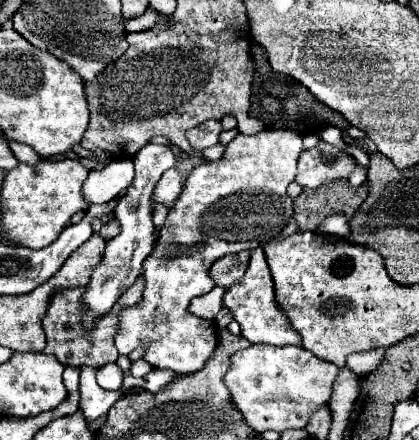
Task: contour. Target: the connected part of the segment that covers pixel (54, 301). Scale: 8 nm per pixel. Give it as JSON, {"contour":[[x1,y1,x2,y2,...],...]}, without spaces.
{"contour":[[142,276,138,278,138,282,124,292,124,296,120,296,120,304,116,306,116,312,112,312,112,316,104,316,104,320,100,320,100,324,96,326,96,332,92,332,92,336,84,336,84,332,80,332,80,312,76,312,76,308,80,308,80,296,84,294,84,288,62,288,56,290,56,294,50,296,48,302,48,310,42,318,42,326,46,332,46,348,44,354,52,354,56,356,64,366,92,366,92,368,100,368,108,362,116,362,118,358,118,350,114,346,114,334,116,334,116,324,118,324,118,312,122,306,132,306,140,300,142,296]]}

